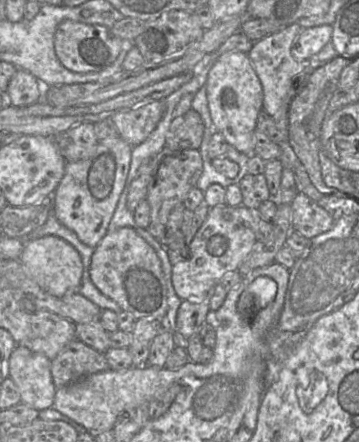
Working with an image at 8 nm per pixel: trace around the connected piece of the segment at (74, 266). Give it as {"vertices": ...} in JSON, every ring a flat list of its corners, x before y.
{"vertices":[[44,236,25,240,24,250,19,257,29,276,46,292,62,297,77,292,84,274,84,265,77,249,57,236]]}

